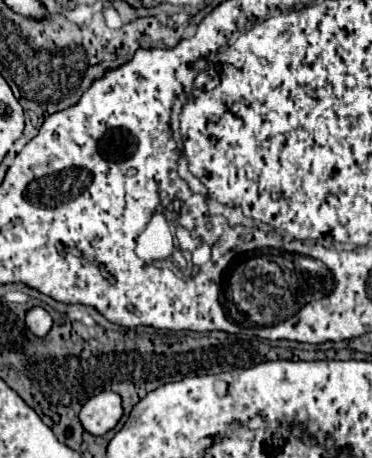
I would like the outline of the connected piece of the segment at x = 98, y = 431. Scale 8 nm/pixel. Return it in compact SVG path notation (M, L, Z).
M101 392L89 398L79 412L83 428L93 436L103 436L111 428L115 428L121 416L123 416L121 396L117 396L115 392Z

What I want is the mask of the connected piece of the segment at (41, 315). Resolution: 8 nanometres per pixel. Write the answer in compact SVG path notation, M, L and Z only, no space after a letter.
M33 308L33 310L29 310L29 314L27 314L27 328L29 328L33 334L45 336L45 334L51 330L51 324L53 324L53 320L51 320L51 316L49 316L43 308Z

